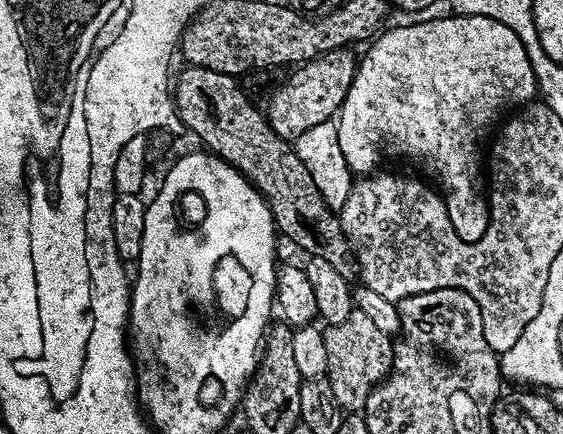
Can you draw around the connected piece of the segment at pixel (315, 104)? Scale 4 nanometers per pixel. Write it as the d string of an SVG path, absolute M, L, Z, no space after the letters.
M351 49L331 50L317 58L311 58L309 62L297 65L291 71L292 74L276 91L272 94L272 99L266 105L266 117L269 125L272 126L274 132L278 132L278 136L289 140L300 138L310 128L314 128L314 124L322 124L323 122L333 121L339 115L340 106L346 100L346 92L350 92L350 84L356 75L356 67L358 65L357 55L352 55Z

